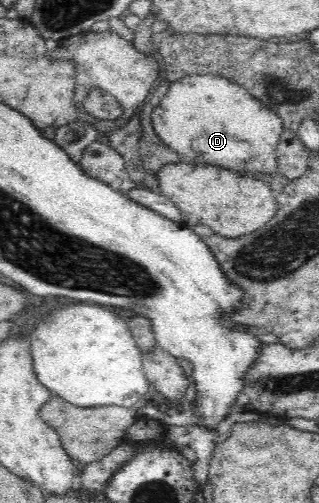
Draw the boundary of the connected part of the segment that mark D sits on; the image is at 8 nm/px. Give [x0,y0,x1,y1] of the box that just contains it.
[151,74,283,175]

